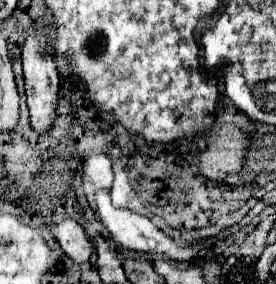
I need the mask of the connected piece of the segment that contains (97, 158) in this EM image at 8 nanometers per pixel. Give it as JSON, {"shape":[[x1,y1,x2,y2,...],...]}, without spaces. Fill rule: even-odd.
{"shape":[[92,153,86,163,84,163,84,175,82,175,82,185,84,193,90,201,90,207,94,209,94,189,104,187,110,189,112,185,112,161,106,153]]}

